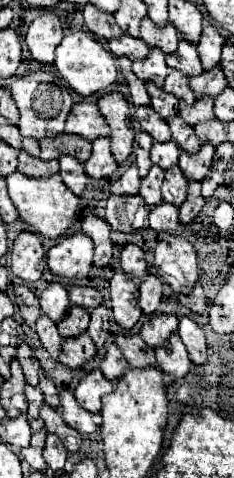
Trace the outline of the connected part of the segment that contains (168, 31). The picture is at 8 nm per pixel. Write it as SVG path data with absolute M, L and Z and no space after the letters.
M145 16L141 20L141 38L149 46L157 46L167 54L167 52L177 50L177 42L179 42L181 34L177 34L177 30L173 30L171 22L167 22L165 26L157 26L155 22L149 22L149 18Z

